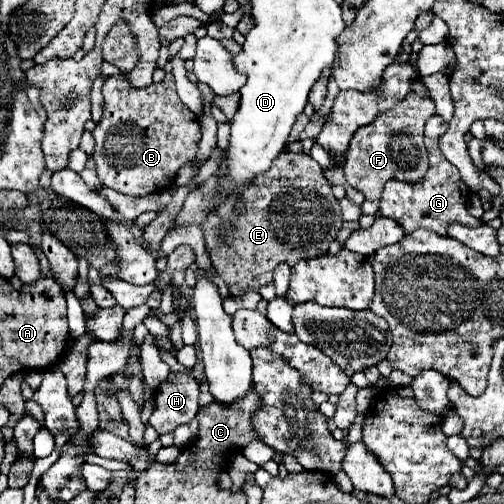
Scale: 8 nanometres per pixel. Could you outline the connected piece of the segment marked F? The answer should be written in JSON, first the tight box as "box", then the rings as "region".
{"box":[344,93,434,215],"region":[[[410,93],[402,101],[402,105],[398,105],[398,109],[382,113],[374,123],[364,125],[354,133],[344,161],[344,175],[346,181],[352,187],[360,189],[366,197],[366,201],[360,207],[362,213],[368,215],[378,213],[380,193],[384,191],[386,181],[396,179],[416,185],[416,181],[424,179],[424,173],[428,171],[428,155],[422,143],[422,135],[424,135],[424,125],[432,115],[434,115],[432,99]]]}

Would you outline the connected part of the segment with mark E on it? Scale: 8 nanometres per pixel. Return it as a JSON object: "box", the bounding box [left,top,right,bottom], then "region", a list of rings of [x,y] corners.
{"box":[202,151,342,297],"region":[[[284,151],[280,153],[280,157],[276,157],[276,161],[272,163],[272,169],[268,169],[268,173],[264,173],[258,179],[258,183],[246,191],[246,209],[240,217],[236,217],[234,221],[236,231],[226,245],[220,245],[214,237],[214,233],[218,231],[216,227],[220,227],[218,223],[220,223],[220,217],[210,217],[202,223],[206,247],[216,267],[216,273],[226,281],[230,289],[230,297],[240,297],[248,289],[258,291],[260,287],[272,283],[274,267],[278,263],[284,261],[288,265],[296,265],[300,259],[312,259],[312,257],[324,255],[328,251],[328,245],[336,239],[340,231],[342,215],[340,215],[340,203],[332,195],[332,187],[322,175],[322,167],[306,153]]]}

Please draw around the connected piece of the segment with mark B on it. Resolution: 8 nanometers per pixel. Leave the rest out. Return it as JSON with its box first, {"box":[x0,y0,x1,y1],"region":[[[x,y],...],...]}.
{"box":[92,21,202,197],"region":[[[116,21],[104,39],[102,51],[104,61],[116,65],[120,73],[104,81],[104,117],[92,131],[96,139],[92,159],[96,163],[98,177],[102,185],[132,197],[144,197],[162,191],[166,189],[170,177],[176,175],[176,171],[192,161],[198,153],[202,137],[198,117],[186,105],[182,105],[172,73],[166,73],[160,83],[152,83],[144,89],[134,89],[128,85],[124,75],[134,69],[136,51],[136,37],[132,35],[128,21]]]}

